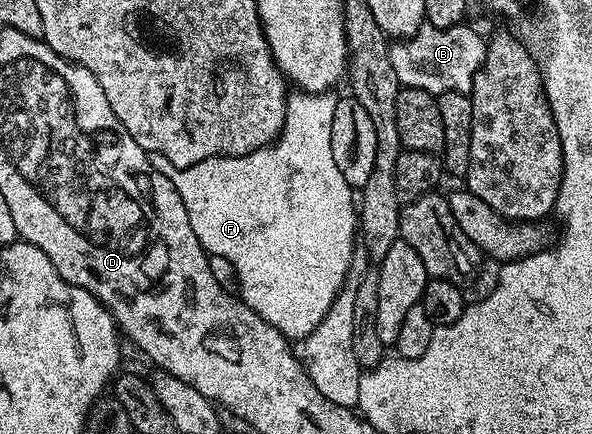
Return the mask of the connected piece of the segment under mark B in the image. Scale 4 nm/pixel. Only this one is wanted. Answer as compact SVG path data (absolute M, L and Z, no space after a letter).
M423 23L416 31L416 35L405 38L401 43L390 46L390 58L392 59L392 71L396 71L396 79L399 86L408 88L422 88L426 92L435 95L456 91L469 94L474 88L474 77L478 74L479 67L486 62L487 38L481 37L474 29L469 29L469 24L453 25L447 29L437 29L428 23Z

